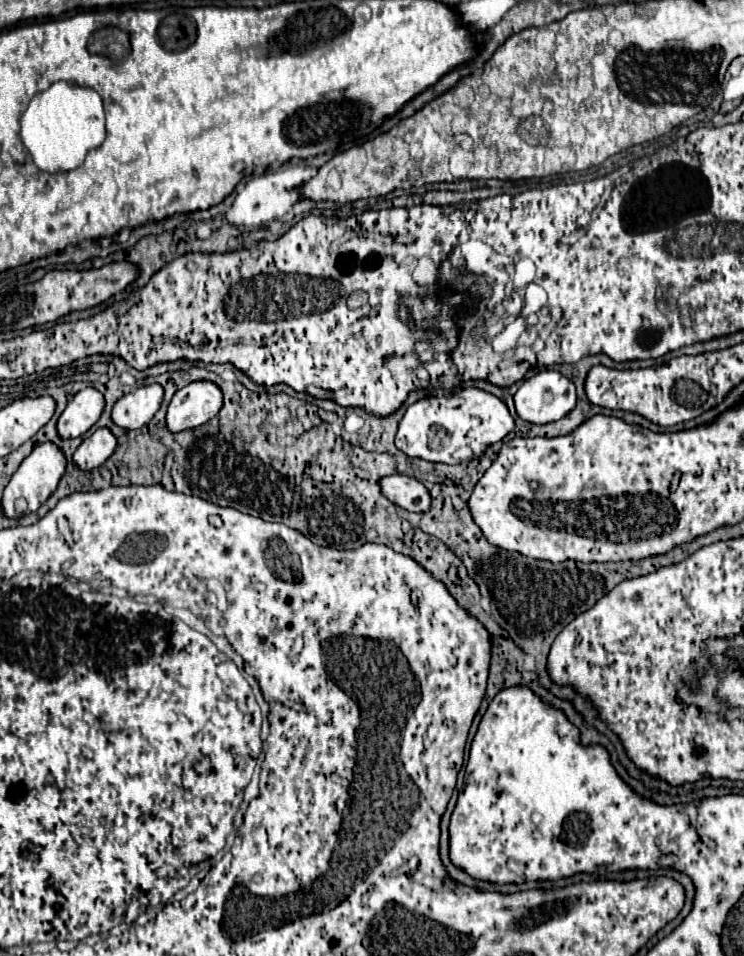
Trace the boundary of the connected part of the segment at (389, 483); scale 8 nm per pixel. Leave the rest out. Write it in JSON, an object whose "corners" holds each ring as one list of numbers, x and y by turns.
{"corners":[[393,474,381,478,381,492,397,506,409,512,427,512,431,508,429,490,411,476]]}

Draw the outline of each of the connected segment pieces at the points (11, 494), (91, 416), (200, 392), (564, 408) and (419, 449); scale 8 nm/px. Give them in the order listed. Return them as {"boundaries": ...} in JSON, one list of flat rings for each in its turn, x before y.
{"boundaries":[[[43,442,43,444,35,446,33,452,21,462,19,470,13,474,13,478,9,480,9,484,7,484,5,490,3,490,3,498,1,498,3,516,5,516,5,518,15,518,13,502,15,502,17,498,25,498,25,500,27,500,27,504,29,504,27,514,29,514,29,512,35,512,35,510,53,494,53,490,57,488,57,484,59,484,59,480,61,480,61,476,63,476,63,472,65,472,65,464,67,464,67,460,65,460,65,456,61,454,61,450,59,450,55,444]],[[85,388,77,392,57,420,59,438,83,436,99,420,103,406,103,394,95,388]],[[191,382,177,390,167,408,167,430,183,432,209,422,223,406,223,394,213,382]],[[557,370,537,372,517,390,515,410,531,424,551,424,565,418,577,404,575,384]],[[465,388,449,398,425,398,409,406,399,422,395,446,411,458,461,464,481,458,491,444,503,440,513,428,515,420,499,398,477,388]]]}

